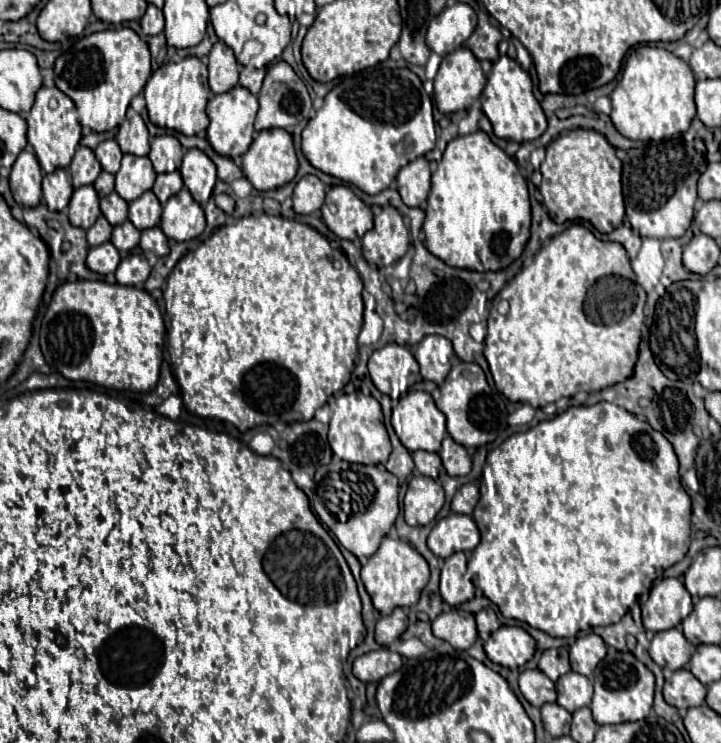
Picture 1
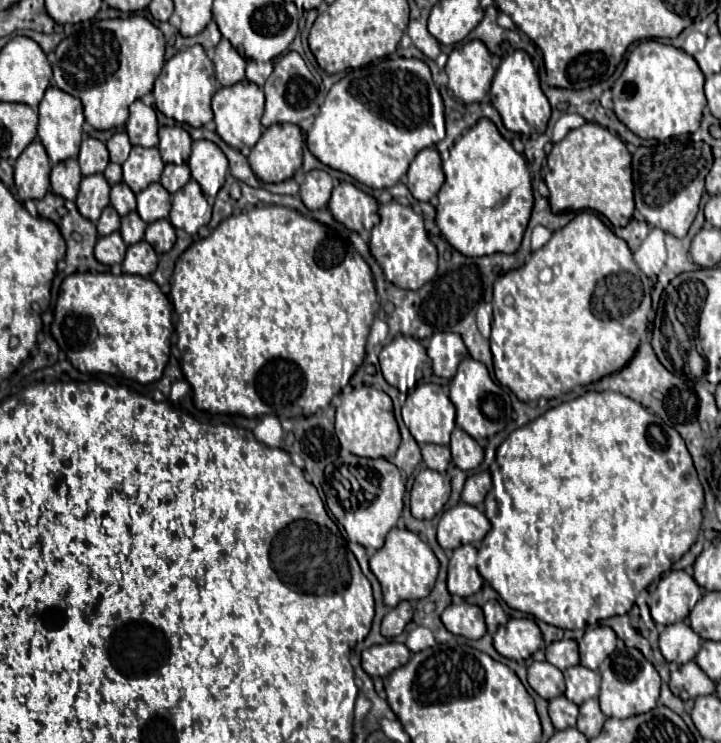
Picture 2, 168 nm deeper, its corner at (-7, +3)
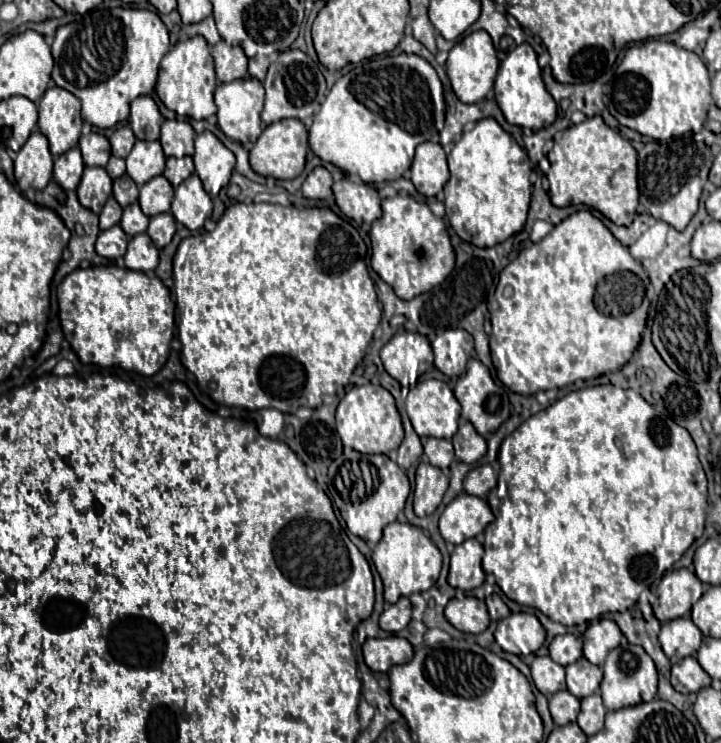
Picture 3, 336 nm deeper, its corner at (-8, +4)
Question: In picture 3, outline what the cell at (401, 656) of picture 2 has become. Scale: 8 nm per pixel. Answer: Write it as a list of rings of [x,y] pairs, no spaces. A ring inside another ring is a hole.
[[[399,636],[389,638],[373,638],[363,644],[365,664],[373,672],[387,672],[391,666],[409,662],[413,658],[413,646]]]

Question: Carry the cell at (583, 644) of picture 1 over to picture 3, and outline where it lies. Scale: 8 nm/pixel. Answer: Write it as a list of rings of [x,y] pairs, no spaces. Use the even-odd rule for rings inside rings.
[[[597,620],[593,622],[585,634],[583,634],[583,656],[601,666],[607,658],[607,654],[617,648],[621,642],[621,630],[617,628],[617,624],[613,620]]]

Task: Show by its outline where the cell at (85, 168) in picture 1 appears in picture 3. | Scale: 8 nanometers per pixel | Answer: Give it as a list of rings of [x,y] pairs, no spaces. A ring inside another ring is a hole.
[[[91,132],[89,136],[81,136],[79,150],[83,154],[85,166],[105,166],[111,158],[109,140],[97,132]]]

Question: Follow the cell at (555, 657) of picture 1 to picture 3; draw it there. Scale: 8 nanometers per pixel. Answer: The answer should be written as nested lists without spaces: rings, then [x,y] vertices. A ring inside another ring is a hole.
[[[563,634],[557,636],[551,644],[549,644],[549,656],[561,664],[561,666],[569,666],[573,662],[577,662],[583,656],[583,642],[579,636],[575,634]]]

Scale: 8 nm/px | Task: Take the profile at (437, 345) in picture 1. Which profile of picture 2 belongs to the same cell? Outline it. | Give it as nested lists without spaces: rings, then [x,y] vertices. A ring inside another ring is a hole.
[[[436,333],[428,341],[428,357],[438,377],[452,379],[458,363],[468,355],[468,349],[458,333]]]

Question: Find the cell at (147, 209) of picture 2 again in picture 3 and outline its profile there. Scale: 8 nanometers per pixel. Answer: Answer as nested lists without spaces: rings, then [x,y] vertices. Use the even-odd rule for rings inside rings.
[[[165,176],[151,178],[141,190],[139,190],[139,206],[143,214],[157,216],[163,212],[169,212],[169,206],[173,202],[173,186],[167,182]]]

